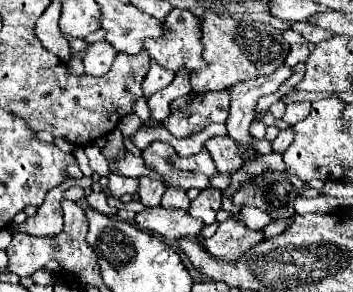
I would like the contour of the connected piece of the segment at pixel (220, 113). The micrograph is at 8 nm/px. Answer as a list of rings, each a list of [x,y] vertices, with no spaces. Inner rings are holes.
[[[225,91],[205,93],[203,101],[191,103],[181,111],[173,111],[165,121],[163,127],[169,129],[175,137],[189,137],[199,133],[209,123],[225,123],[229,115],[229,95]]]

